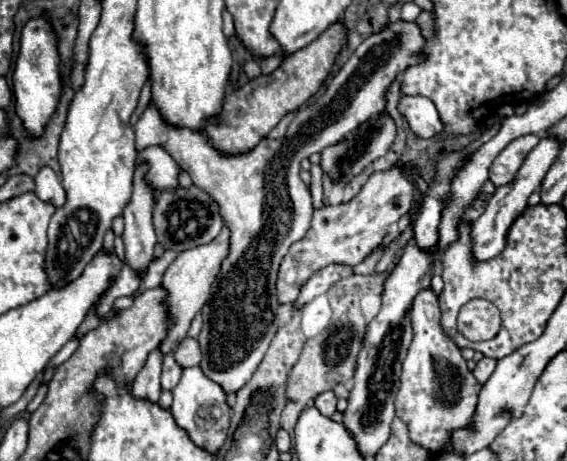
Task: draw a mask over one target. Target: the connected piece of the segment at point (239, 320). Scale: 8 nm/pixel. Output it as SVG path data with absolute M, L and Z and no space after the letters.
M397 20L387 24L381 32L375 32L367 36L357 50L351 54L351 58L345 62L345 66L339 70L339 74L329 82L325 94L313 102L313 106L303 106L295 112L295 118L281 140L263 138L251 152L243 152L243 156L223 156L223 152L215 152L211 148L211 140L203 132L191 132L191 128L171 128L171 124L163 124L163 116L155 112L155 108L149 106L143 110L135 124L135 144L137 148L149 148L151 144L163 144L175 160L179 160L179 166L189 172L191 180L211 194L211 198L219 204L223 222L231 228L231 246L229 256L221 264L221 274L217 276L215 284L211 286L211 294L207 304L203 306L203 330L199 334L199 344L203 352L201 370L215 380L225 392L237 392L255 372L259 362L263 360L265 350L269 348L273 336L279 330L277 320L277 294L275 294L275 280L277 270L287 254L289 246L297 240L301 240L309 228L313 204L311 204L311 192L309 188L299 182L299 162L303 158L309 158L313 152L321 152L323 148L337 144L347 132L355 130L361 122L369 120L371 116L379 114L387 104L387 88L391 82L405 72L411 64L419 64L419 60L427 58L425 40L421 34L421 28L417 22Z

